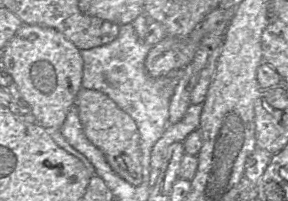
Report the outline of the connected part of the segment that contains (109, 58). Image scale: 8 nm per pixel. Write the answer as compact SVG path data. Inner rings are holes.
M129 23L120 26L119 34L112 42L80 51L83 58L82 87L97 90L106 94L120 109L130 115L137 125L140 135L142 183L145 184L149 184L150 181L152 148L164 134L169 125L170 100L174 94L176 86L183 76L183 69L177 69L159 78L150 77L145 68L145 59L151 48L152 46L139 38L133 24Z

